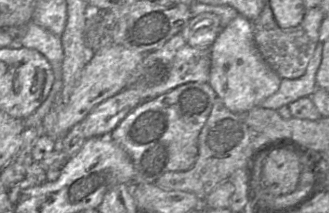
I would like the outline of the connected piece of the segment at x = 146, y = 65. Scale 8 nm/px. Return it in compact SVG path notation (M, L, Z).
M178 33L161 48L145 55L141 76L133 85L128 87L137 88L141 99L148 101L189 82L209 83L210 70L210 49L192 47L186 42L182 33Z

